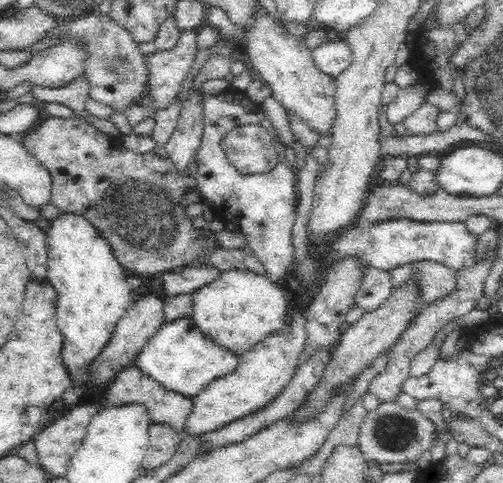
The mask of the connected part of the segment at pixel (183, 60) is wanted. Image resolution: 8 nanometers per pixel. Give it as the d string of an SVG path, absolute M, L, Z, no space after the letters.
M194 29L181 31L173 49L156 50L146 56L149 93L141 104L147 104L147 109L152 109L152 112L167 109L176 100L182 82L190 74L194 58L200 50L196 44L197 35Z

